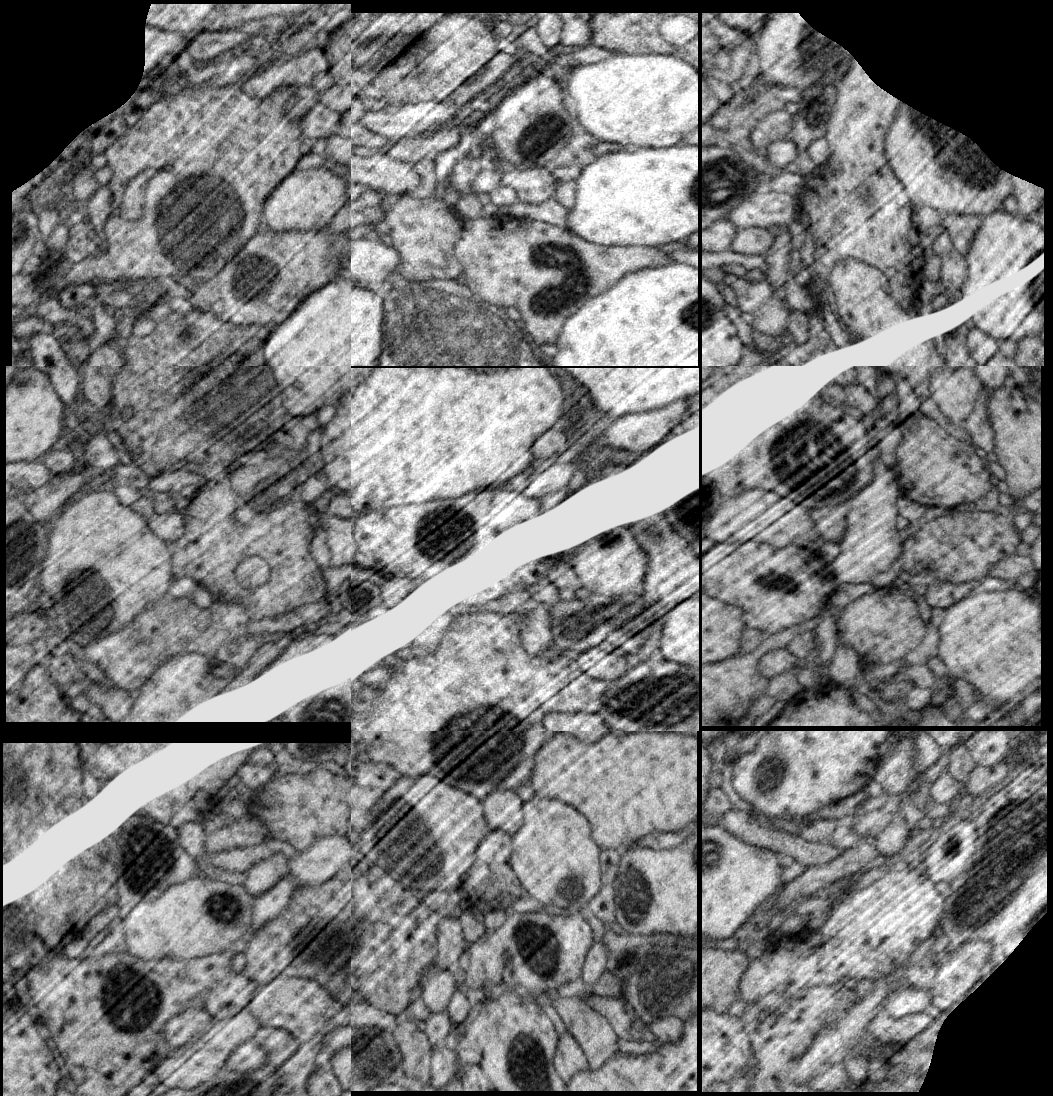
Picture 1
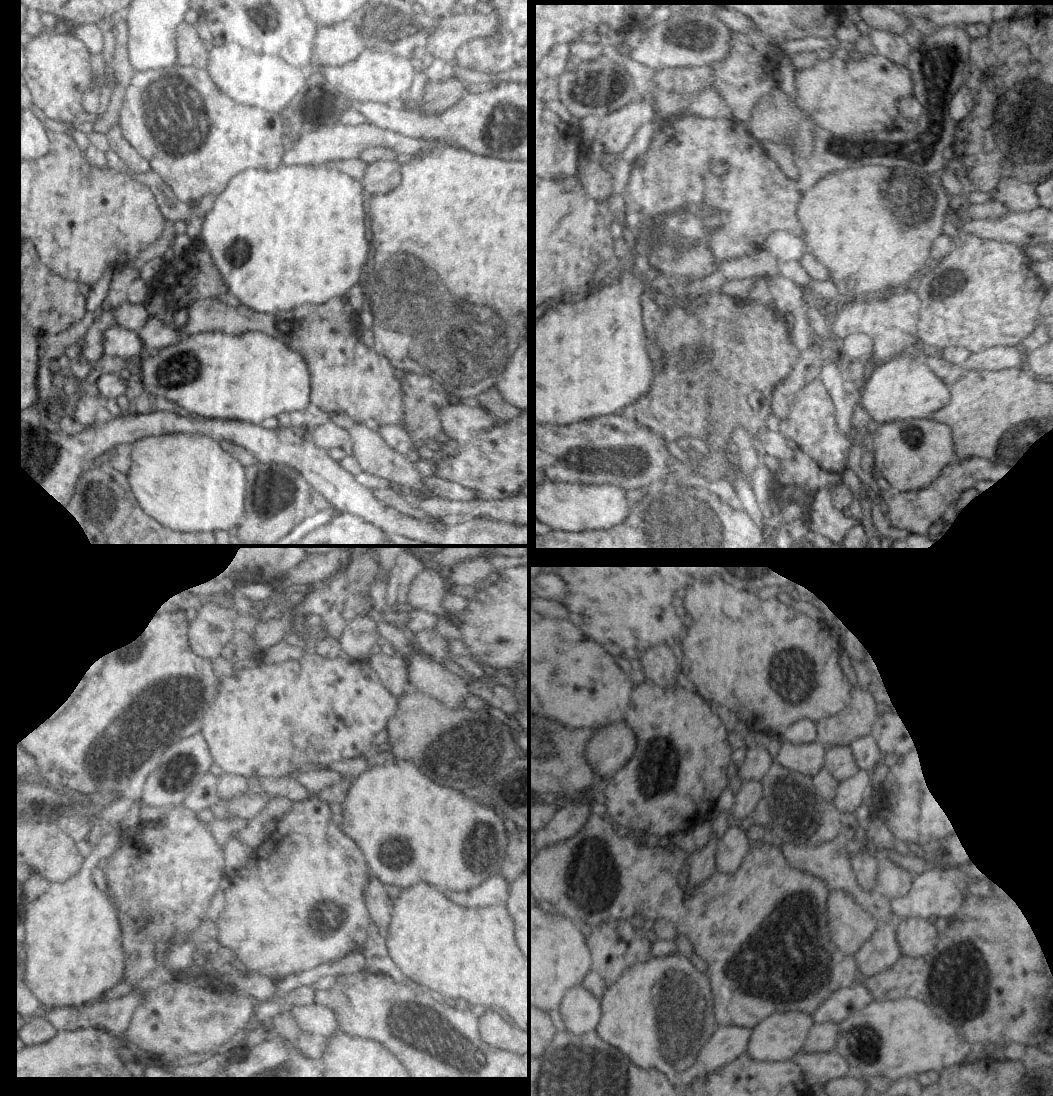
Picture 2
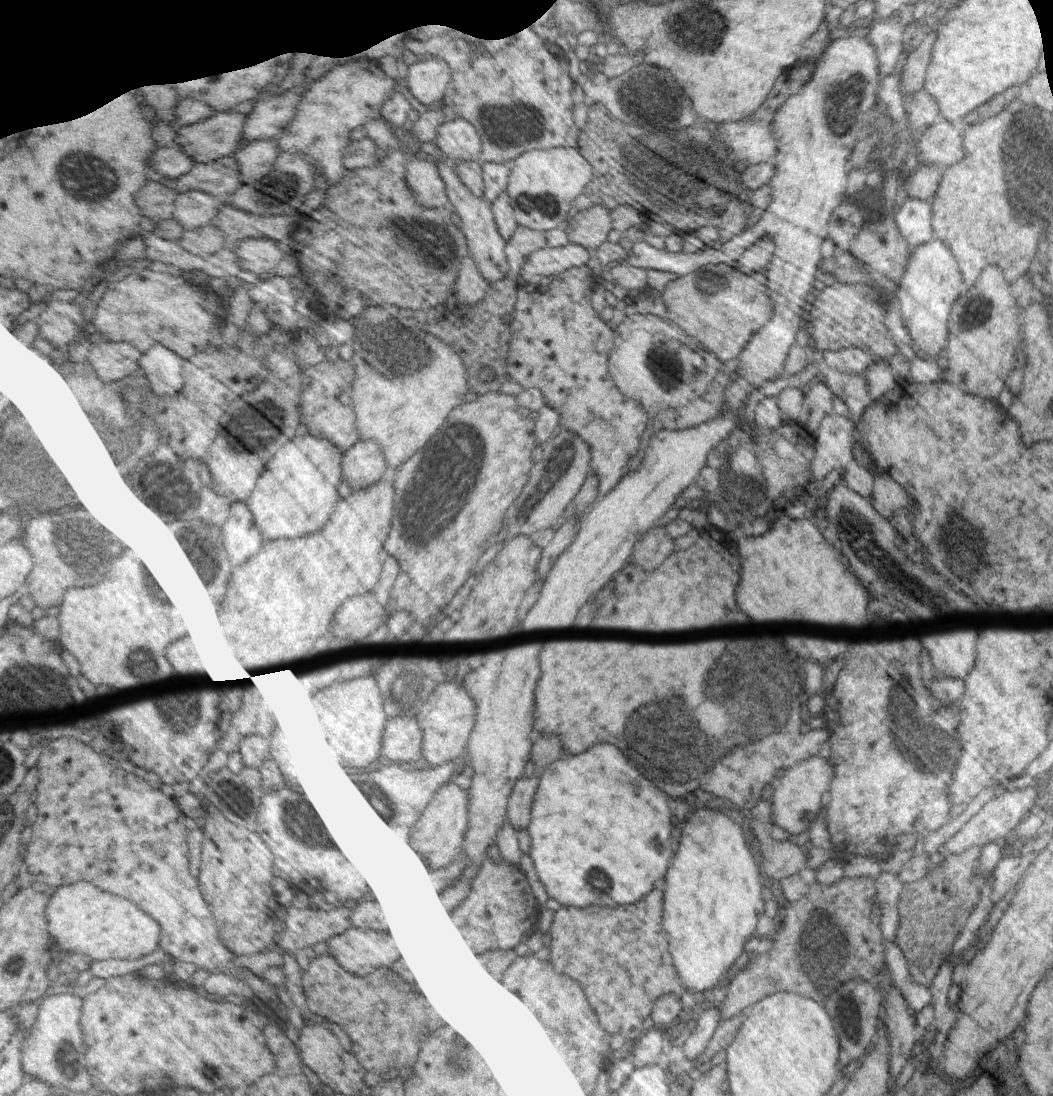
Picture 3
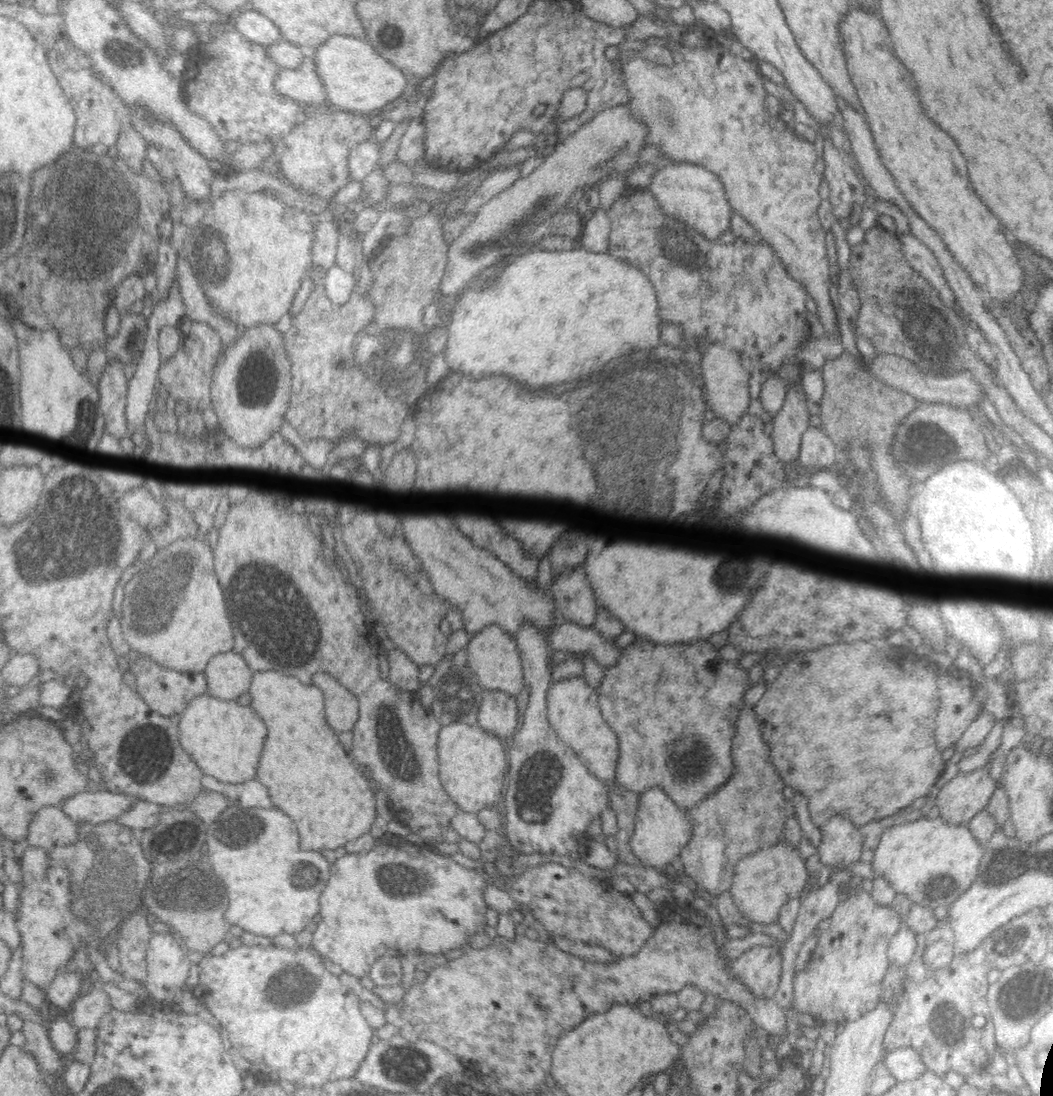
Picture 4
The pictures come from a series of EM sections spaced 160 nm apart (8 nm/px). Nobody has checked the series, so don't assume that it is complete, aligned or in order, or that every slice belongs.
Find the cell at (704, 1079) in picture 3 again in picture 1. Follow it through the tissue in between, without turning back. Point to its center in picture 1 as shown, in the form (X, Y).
(772, 128)

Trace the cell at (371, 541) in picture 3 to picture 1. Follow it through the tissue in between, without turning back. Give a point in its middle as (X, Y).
(624, 787)

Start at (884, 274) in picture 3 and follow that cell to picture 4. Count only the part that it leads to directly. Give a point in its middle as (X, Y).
(304, 83)

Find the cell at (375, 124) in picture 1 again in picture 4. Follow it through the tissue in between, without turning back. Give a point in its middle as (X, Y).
(961, 390)

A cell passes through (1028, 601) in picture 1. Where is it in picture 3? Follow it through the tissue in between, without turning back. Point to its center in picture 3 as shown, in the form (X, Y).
(99, 924)

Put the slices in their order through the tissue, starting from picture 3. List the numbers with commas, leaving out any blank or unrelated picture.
3, 4, 2, 1

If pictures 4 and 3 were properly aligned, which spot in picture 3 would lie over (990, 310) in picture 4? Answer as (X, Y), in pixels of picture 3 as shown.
(968, 1001)

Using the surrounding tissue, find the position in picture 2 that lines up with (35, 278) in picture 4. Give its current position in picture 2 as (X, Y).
(1045, 53)

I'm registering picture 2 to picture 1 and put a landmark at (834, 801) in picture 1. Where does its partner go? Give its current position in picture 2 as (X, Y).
(266, 867)

